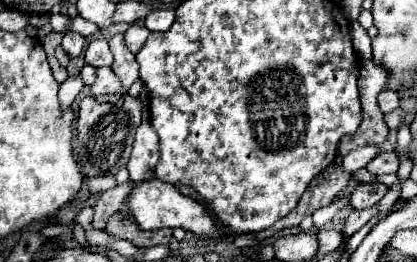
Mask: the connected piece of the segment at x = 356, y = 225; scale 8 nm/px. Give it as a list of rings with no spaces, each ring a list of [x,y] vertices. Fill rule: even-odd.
[[[373,206],[373,208],[365,208],[365,210],[353,210],[351,216],[345,220],[345,228],[343,228],[343,234],[345,236],[351,236],[355,232],[359,232],[369,220],[373,220],[375,216],[379,216],[379,210]]]

